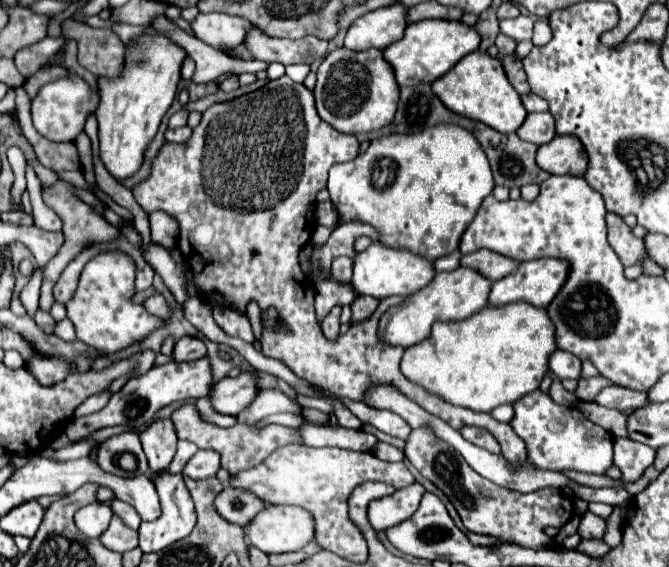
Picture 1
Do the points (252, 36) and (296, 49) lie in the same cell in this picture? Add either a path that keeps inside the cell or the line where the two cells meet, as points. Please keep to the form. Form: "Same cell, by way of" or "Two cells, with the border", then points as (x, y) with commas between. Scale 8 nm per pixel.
Same cell, by way of (283, 43)

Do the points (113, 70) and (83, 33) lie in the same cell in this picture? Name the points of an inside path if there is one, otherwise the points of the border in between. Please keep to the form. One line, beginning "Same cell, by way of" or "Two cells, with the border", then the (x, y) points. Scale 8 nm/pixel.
Same cell, by way of (101, 52)

